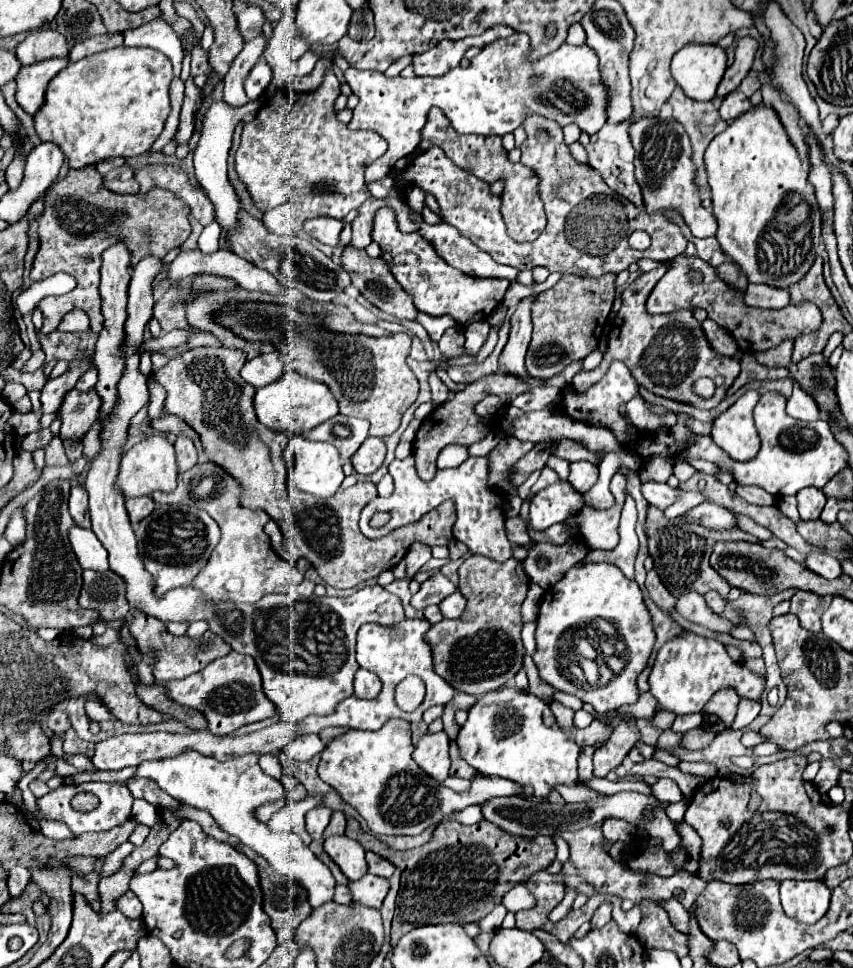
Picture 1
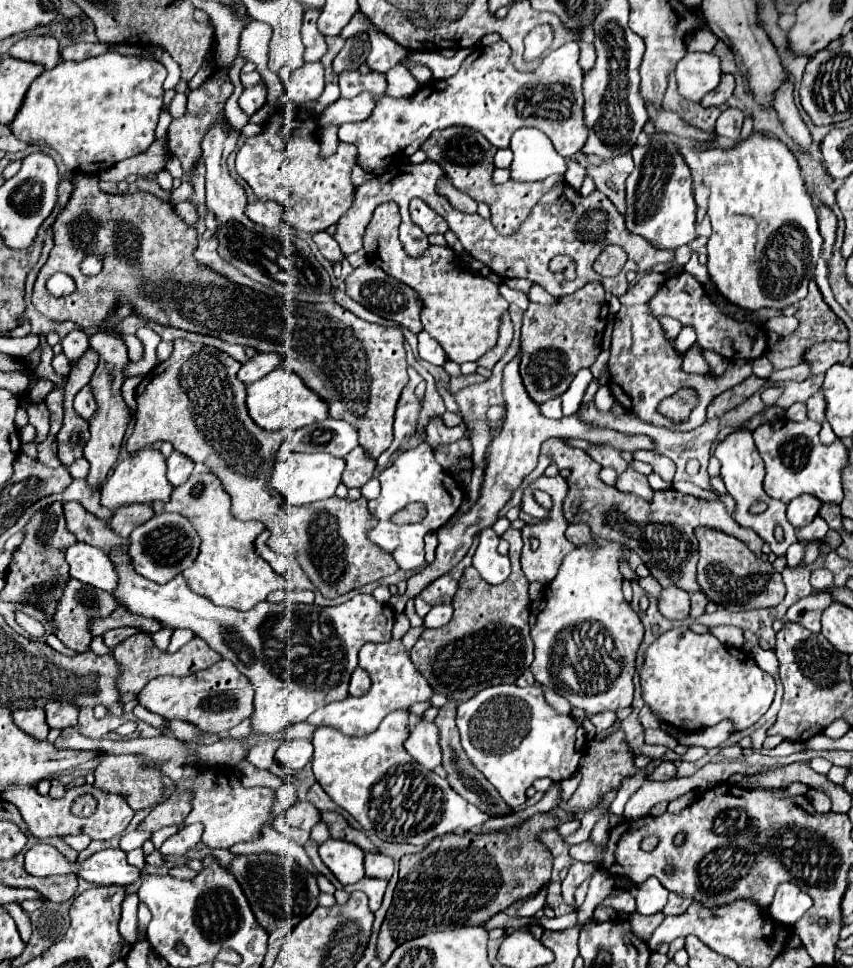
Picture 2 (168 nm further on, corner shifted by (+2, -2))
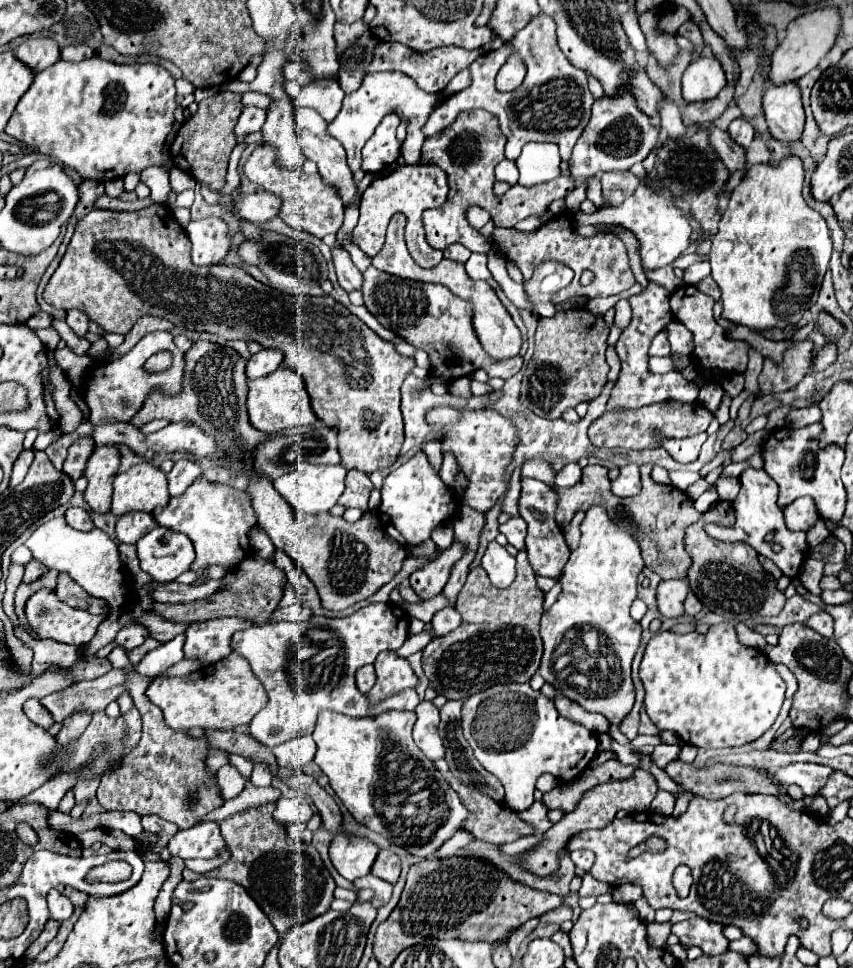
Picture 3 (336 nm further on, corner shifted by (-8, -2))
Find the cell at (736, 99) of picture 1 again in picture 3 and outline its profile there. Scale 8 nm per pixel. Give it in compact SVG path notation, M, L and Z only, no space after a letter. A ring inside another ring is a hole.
M736 118L736 120L732 120L730 126L728 126L728 134L732 136L734 142L738 142L738 144L744 146L744 148L748 148L750 142L754 140L756 130L754 130L754 126L752 126L746 118Z

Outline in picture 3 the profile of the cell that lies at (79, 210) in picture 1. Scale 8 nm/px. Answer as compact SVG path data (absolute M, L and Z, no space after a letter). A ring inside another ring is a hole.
M152 204L148 208L136 210L136 212L116 212L116 210L98 210L94 208L90 214L86 214L84 218L78 220L76 228L74 228L74 236L68 244L68 250L58 266L58 270L52 274L50 282L44 288L44 300L48 304L52 304L54 308L62 308L62 310L80 310L84 312L90 320L98 322L106 332L118 332L118 334L128 334L130 328L136 324L138 318L142 316L158 316L158 318L166 318L170 320L174 326L186 328L186 330L198 330L198 332L210 332L216 334L220 338L226 340L252 340L258 342L262 348L276 348L284 352L284 362L286 366L290 366L292 370L296 370L300 374L300 378L304 380L308 394L310 394L310 402L312 408L316 412L316 416L324 422L324 424L332 424L340 428L340 456L342 456L342 464L350 470L350 468L358 468L366 474L388 468L396 462L398 452L402 448L404 442L404 424L402 424L402 412L400 412L400 388L404 384L404 378L412 372L412 368L416 366L414 358L410 356L402 356L394 342L388 342L384 338L380 338L374 330L370 330L358 316L354 316L348 308L344 308L342 304L338 304L336 300L332 300L330 296L292 296L292 294L284 294L278 292L270 286L260 284L258 280L254 280L250 274L246 274L242 268L230 268L230 276L218 276L218 266L196 266L190 260L190 238L186 234L186 230L178 224L178 220L174 218L174 214L170 212L168 206L164 204Z

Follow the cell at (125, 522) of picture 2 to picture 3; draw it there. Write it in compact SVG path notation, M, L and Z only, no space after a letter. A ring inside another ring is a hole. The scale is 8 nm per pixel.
M128 512L116 522L116 538L124 544L136 544L152 528L156 528L156 520L150 512Z

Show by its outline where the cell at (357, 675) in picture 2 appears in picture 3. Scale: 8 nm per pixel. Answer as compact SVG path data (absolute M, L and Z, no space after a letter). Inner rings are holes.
M362 666L356 672L356 686L362 694L368 694L372 690L372 686L376 684L376 674L374 674L374 666Z

